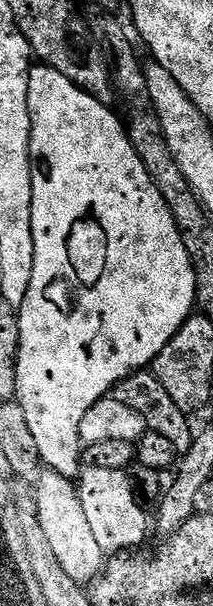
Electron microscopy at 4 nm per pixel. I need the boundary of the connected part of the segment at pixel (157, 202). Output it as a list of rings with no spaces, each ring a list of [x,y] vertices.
[[[41,63],[30,66],[28,75],[28,111],[30,112],[30,182],[32,183],[32,243],[36,247],[36,255],[32,263],[32,283],[28,283],[28,295],[21,309],[17,310],[20,343],[18,344],[18,374],[16,383],[16,405],[24,411],[28,428],[35,436],[39,447],[41,464],[51,473],[59,473],[73,478],[74,461],[76,465],[76,434],[80,427],[80,419],[84,419],[84,411],[92,407],[101,397],[107,396],[125,377],[153,366],[154,360],[168,347],[172,335],[180,331],[180,327],[196,309],[196,275],[190,262],[188,251],[184,247],[184,239],[180,239],[180,231],[176,231],[176,219],[172,219],[172,211],[168,211],[168,203],[160,195],[156,183],[148,175],[140,155],[130,142],[121,116],[110,110],[105,101],[88,95],[72,79],[64,79],[60,71]]]

